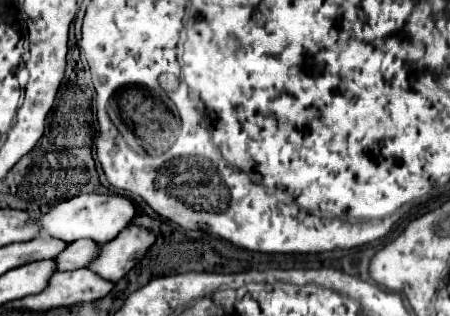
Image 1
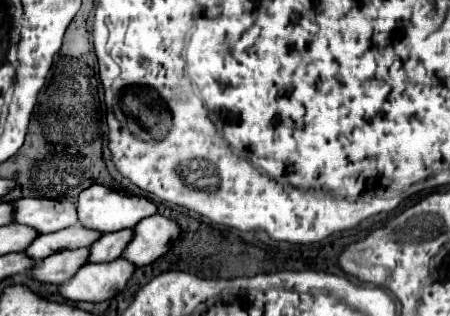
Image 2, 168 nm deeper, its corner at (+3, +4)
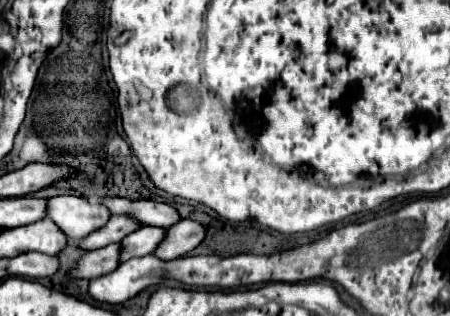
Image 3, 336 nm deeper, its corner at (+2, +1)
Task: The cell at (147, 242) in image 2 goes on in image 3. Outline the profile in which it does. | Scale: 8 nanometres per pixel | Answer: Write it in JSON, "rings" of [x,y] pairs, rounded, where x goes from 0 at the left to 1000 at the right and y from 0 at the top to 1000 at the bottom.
{"rings":[[[407,690],[384,715],[367,722],[367,753],[349,772],[340,810],[358,823],[389,823],[429,791],[433,778],[442,778],[451,753],[456,753],[456,722],[433,696]]]}

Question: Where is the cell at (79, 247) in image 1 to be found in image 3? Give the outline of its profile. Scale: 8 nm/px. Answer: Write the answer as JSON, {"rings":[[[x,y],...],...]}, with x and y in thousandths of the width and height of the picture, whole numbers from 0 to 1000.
{"rings":[[[313,715],[300,734],[282,741],[269,759],[269,829],[300,810],[336,804],[362,747],[367,747],[362,722],[349,722],[349,715]]]}

